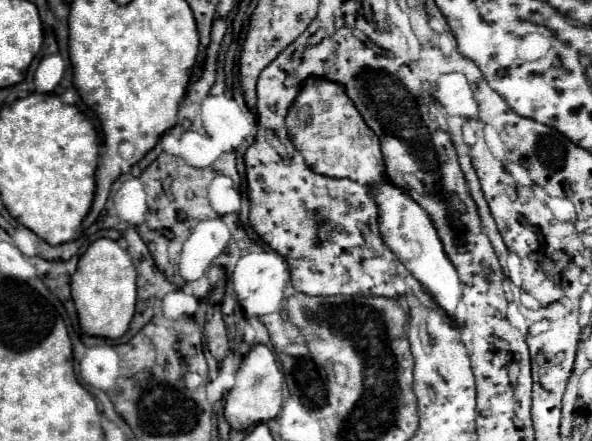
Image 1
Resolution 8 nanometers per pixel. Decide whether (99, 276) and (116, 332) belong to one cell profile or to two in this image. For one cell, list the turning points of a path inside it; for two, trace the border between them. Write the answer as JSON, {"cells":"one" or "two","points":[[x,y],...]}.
{"cells":"one","points":[[113,300]]}

